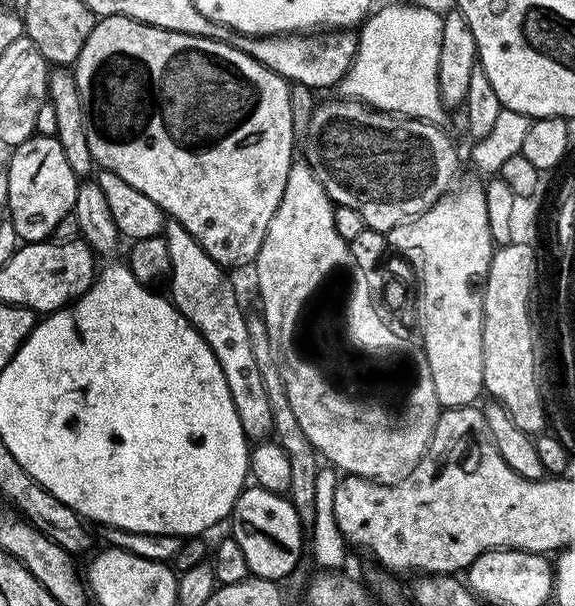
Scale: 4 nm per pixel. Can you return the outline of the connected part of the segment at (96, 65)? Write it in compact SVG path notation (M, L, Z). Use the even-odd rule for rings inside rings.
M103 17L95 20L92 35L88 35L84 51L80 51L72 72L76 79L76 87L80 91L80 103L84 107L84 127L88 135L88 147L95 162L105 172L120 175L124 183L132 183L136 191L144 191L144 195L148 195L152 203L159 205L169 220L180 223L184 231L188 231L188 235L192 235L192 239L196 239L196 243L200 243L200 247L208 251L208 255L216 264L231 267L230 265L249 266L253 263L264 243L268 223L272 223L272 215L276 215L276 207L280 207L280 199L288 183L288 171L296 160L294 154L296 105L290 102L291 82L279 73L273 73L271 69L264 67L244 51L227 45L225 41L214 41L211 37L184 35L152 27L131 17Z

